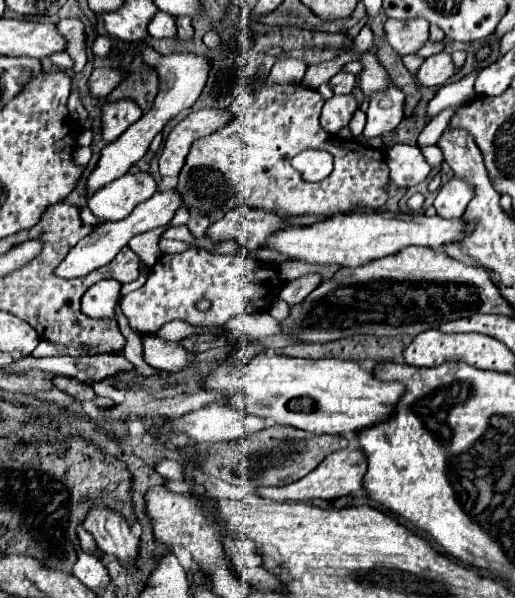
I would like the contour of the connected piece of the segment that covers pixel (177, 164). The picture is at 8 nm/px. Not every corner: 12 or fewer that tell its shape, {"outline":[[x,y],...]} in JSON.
{"outline":[[201,109],[165,139],[161,175],[177,177],[193,141],[223,129],[229,109]]}

